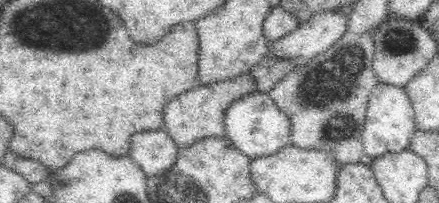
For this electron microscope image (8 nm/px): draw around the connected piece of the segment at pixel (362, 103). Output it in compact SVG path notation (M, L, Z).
M347 31L333 46L308 59L306 64L289 73L269 93L291 115L291 144L303 148L323 147L337 153L343 164L359 163L364 153L361 136L365 130L369 98L380 81L373 66L375 56L374 31Z

